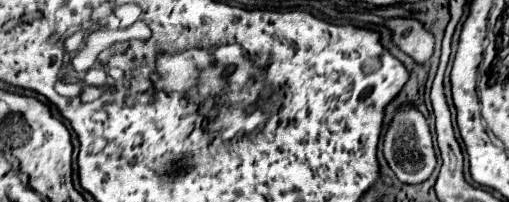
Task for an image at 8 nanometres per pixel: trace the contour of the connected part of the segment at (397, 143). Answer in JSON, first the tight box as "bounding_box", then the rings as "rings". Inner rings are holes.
{"bounding_box":[384,103,436,185],"rings":[[[414,103],[398,105],[394,119],[390,121],[386,135],[384,135],[384,157],[390,165],[390,169],[396,173],[396,177],[408,185],[416,185],[416,183],[426,181],[430,177],[430,173],[434,171],[436,153],[432,147],[432,135],[430,135],[430,129],[428,129],[424,115],[416,109]]]}

